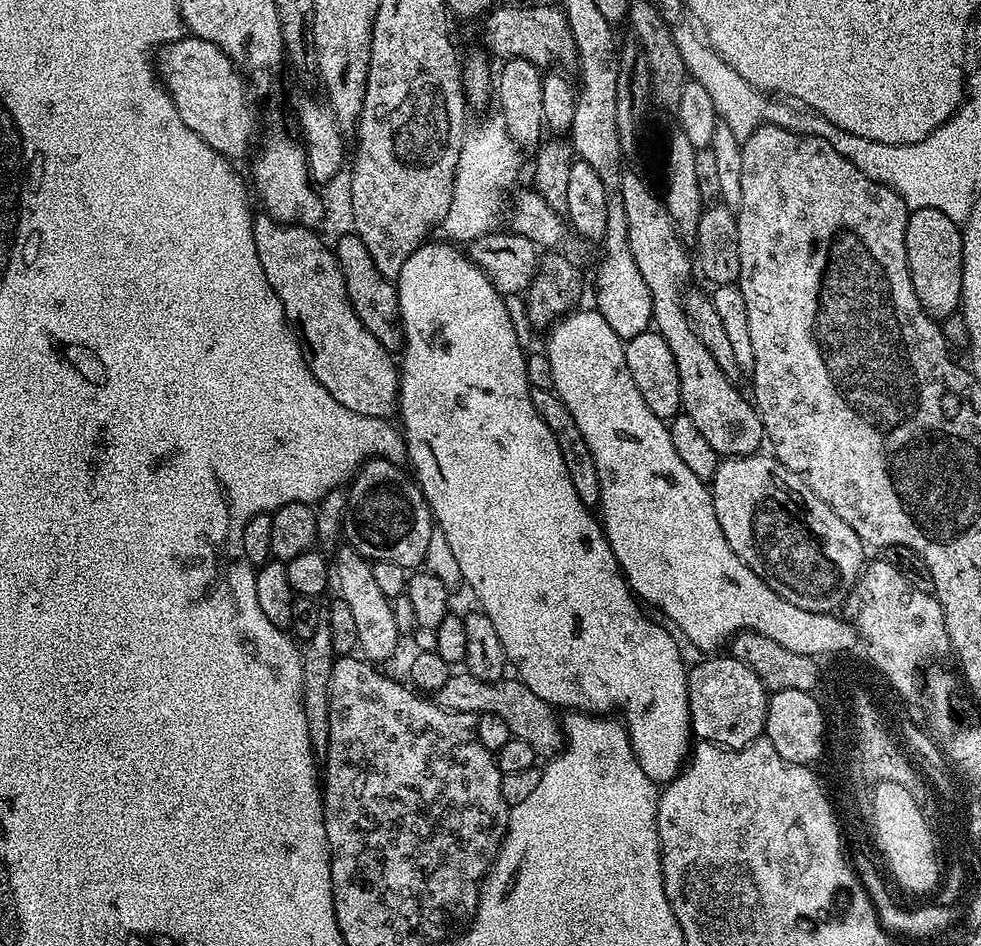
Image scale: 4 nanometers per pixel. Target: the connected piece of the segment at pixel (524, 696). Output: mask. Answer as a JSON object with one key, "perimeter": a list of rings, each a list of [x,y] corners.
{"perimeter":[[[456,670],[449,674],[446,682],[434,694],[434,702],[439,708],[445,708],[451,712],[498,714],[505,720],[506,726],[510,726],[513,737],[522,742],[530,742],[530,746],[534,746],[536,755],[540,758],[555,756],[566,743],[558,716],[556,720],[557,709],[547,704],[542,698],[538,698],[534,690],[530,690],[530,686],[523,684],[519,678],[479,680],[467,670]]]}

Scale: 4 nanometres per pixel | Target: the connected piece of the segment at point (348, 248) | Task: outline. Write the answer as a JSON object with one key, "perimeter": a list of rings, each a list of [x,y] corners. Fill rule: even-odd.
{"perimeter":[[[348,232],[340,237],[337,244],[334,244],[334,251],[346,282],[348,301],[354,306],[359,320],[374,338],[378,338],[378,342],[382,342],[385,349],[393,354],[397,353],[403,347],[403,328],[400,324],[400,304],[395,283],[385,279],[370,256],[366,244],[355,232]]]}

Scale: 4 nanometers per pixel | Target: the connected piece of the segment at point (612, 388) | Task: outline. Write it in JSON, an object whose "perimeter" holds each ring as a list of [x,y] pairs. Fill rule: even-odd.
{"perimeter":[[[597,310],[580,311],[569,311],[563,318],[555,321],[554,327],[547,333],[549,336],[546,351],[550,358],[550,367],[554,373],[554,391],[566,406],[566,410],[570,410],[570,414],[574,414],[574,422],[578,422],[578,430],[582,430],[582,438],[586,438],[586,446],[590,446],[590,454],[594,454],[594,466],[598,466],[598,482],[600,483],[598,516],[602,521],[606,538],[610,542],[610,550],[614,554],[614,558],[620,563],[621,573],[627,580],[629,588],[645,605],[653,604],[665,616],[665,618],[663,617],[665,621],[673,620],[680,627],[681,633],[679,632],[679,635],[681,637],[684,635],[694,647],[701,648],[704,654],[723,649],[720,647],[723,644],[725,647],[737,632],[766,634],[766,638],[778,642],[778,646],[786,646],[786,650],[794,650],[794,654],[806,654],[813,658],[832,656],[835,652],[850,651],[856,644],[856,628],[854,625],[847,624],[846,621],[838,618],[839,615],[802,610],[802,606],[794,606],[794,602],[786,602],[786,598],[774,594],[774,590],[770,590],[770,586],[766,586],[766,582],[762,582],[762,578],[758,578],[758,574],[754,574],[754,570],[750,570],[750,566],[746,566],[746,562],[742,562],[742,558],[738,558],[734,554],[730,542],[726,542],[726,534],[722,534],[718,514],[714,514],[714,502],[709,485],[705,481],[699,480],[682,463],[682,458],[678,458],[678,454],[674,450],[674,442],[670,442],[668,424],[659,420],[654,414],[654,410],[650,410],[650,406],[646,406],[642,394],[638,394],[638,386],[634,386],[634,378],[630,378],[630,366],[626,366],[625,341],[610,328],[609,323],[602,318],[602,314]]]}

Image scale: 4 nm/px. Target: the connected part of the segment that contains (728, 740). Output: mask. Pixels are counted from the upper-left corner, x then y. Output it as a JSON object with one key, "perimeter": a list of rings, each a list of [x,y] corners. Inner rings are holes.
{"perimeter":[[[716,654],[704,658],[701,664],[693,663],[688,669],[693,737],[706,744],[716,744],[719,748],[744,748],[754,743],[764,736],[769,695],[758,674],[754,674],[750,666],[742,666],[742,662],[730,654]]]}

